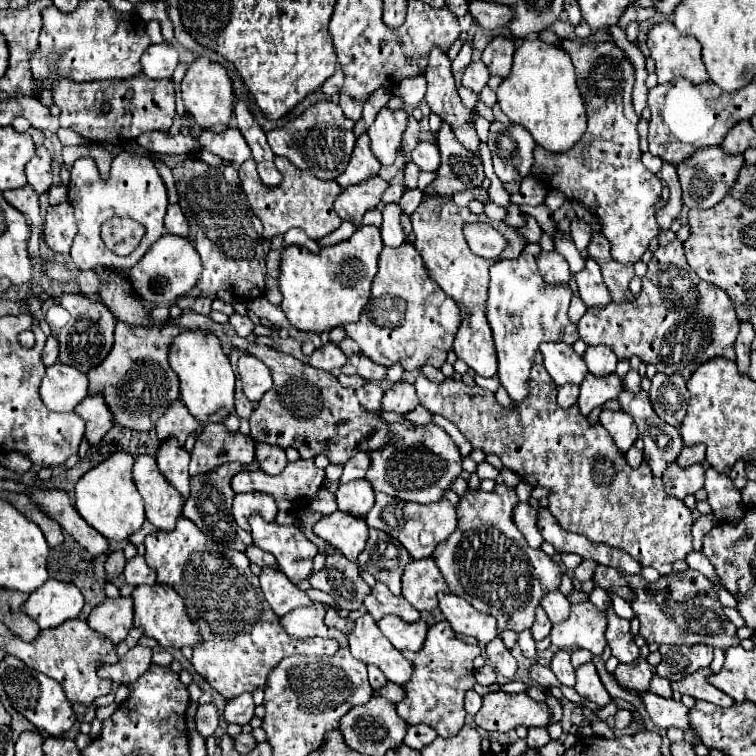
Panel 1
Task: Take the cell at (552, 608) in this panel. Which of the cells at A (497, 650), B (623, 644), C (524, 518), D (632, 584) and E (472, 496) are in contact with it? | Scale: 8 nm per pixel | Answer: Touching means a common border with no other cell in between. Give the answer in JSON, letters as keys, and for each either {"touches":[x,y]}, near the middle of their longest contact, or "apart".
{"A":"apart","B":"apart","C":"apart","D":"apart","E":{"touches":[546,593]}}

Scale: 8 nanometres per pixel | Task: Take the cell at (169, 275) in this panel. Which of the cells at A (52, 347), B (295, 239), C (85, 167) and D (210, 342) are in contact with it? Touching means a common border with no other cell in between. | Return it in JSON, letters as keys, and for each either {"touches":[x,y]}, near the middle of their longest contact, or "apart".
{"A":"apart","B":"apart","C":{"touches":[146,250]},"D":"apart"}

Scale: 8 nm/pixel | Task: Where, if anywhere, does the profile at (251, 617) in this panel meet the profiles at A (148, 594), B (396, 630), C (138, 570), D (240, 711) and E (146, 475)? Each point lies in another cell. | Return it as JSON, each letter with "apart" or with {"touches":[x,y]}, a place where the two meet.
{"A":{"touches":[185,608]},"B":"apart","C":{"touches":[151,567]},"D":{"touches":[239,695]},"E":{"touches":[171,529]}}

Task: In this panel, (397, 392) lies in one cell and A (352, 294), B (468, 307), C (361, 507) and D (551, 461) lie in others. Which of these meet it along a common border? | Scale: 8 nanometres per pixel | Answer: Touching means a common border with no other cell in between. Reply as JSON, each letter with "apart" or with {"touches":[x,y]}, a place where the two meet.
{"A":"apart","B":"apart","C":"apart","D":{"touches":[416,393]}}

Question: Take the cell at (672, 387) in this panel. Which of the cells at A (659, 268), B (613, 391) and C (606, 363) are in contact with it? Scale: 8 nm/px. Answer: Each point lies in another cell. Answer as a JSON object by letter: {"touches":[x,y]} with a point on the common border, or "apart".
{"A":{"touches":[673,373]},"B":"apart","C":"apart"}

